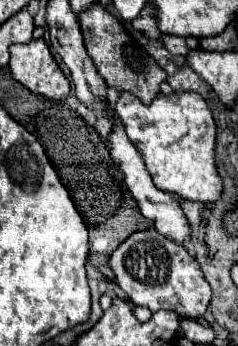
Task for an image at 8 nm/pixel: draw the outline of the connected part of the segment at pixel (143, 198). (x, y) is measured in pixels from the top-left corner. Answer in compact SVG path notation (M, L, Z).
M116 118L116 124L114 124L114 130L110 134L110 154L112 154L112 160L118 162L120 170L124 172L126 176L126 186L130 188L130 192L134 194L136 202L138 202L138 208L142 212L142 216L146 216L148 220L152 220L156 224L156 230L164 236L168 236L170 240L178 242L178 244L184 244L184 236L190 236L190 224L180 208L180 204L166 192L158 190L152 180L150 180L150 174L146 174L146 166L144 166L144 160L142 156L138 154L138 150L134 148L134 144L128 140L124 128L122 128L122 122Z

